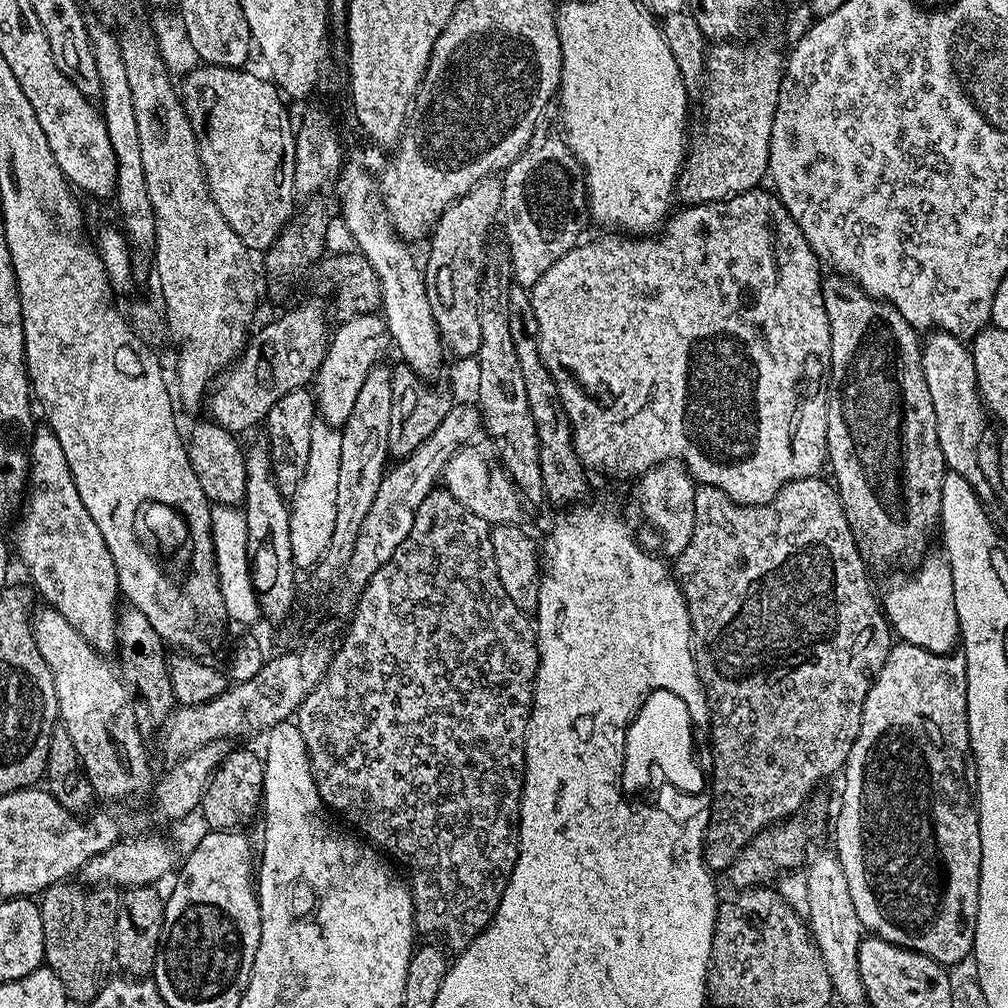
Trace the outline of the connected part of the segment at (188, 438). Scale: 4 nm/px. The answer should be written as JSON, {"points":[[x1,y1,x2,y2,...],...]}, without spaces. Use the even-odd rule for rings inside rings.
{"points":[[181,415,176,421,176,428,179,430,179,436,183,438,185,448,187,450,187,457,190,458,191,468,198,476,199,485,202,486,203,493,206,494,211,503,228,504,232,507,239,505,245,496,246,488,246,466,245,458,246,452,238,444,239,440,233,433,230,433,221,427,215,421,206,419,196,420,200,418,193,418,191,415]]}

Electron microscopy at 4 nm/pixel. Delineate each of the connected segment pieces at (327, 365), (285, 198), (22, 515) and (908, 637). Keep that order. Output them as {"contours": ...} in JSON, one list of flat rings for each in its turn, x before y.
{"contours":[[[378,314,362,315,335,327,329,339,327,354,314,381,315,403,323,423,339,428,345,424,368,372,383,359,382,354,391,344,388,328,383,317]],[[213,64,197,66,179,81,178,95,184,105,184,113,195,130,200,146,200,161,204,177,214,198,214,206,226,218,230,230,253,253,263,253,280,237,280,231,293,219,294,201,294,146,296,128,294,120,284,109,285,97,271,79,248,72,244,68,219,68]],[[42,424,33,431,34,438,31,446,28,446,29,453,29,489,26,493,26,503,19,513,18,521,20,525,16,528,16,540,14,536,14,552,20,555,20,560,24,563,24,568,28,571,28,576,32,579,31,587,40,591,40,596,44,599,43,603,50,608,56,608,58,614,62,614,62,618,66,618,66,622,70,622,70,626,74,626,74,630,78,630,78,634,82,634,82,638,86,638,86,642,90,642,90,646,94,646,101,654,115,653,118,648,118,607,116,603,121,603,122,593,120,591,120,582,118,580,118,570,114,566,114,558,110,558,110,550,106,546,106,538,102,538,102,530,98,530,98,526,94,522,94,518,90,518,90,514,86,510,86,506,82,506,82,498,78,498,78,488,74,485,73,475,70,473,70,466,67,465,66,454,62,451,62,446,58,443,58,438,53,434,51,428]],[[925,555,919,561,915,569,917,572,913,576,898,581,882,596,882,611,887,616,893,633,903,643,913,644,931,652,948,654,957,647,960,640,958,610,954,606,952,567,943,555,932,555]]]}

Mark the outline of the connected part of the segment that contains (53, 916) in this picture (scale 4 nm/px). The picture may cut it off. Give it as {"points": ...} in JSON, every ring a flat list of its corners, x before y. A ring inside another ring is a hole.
{"points":[[61,882,52,885,43,892,39,897,38,903,40,906,40,913,42,914,42,938,44,939,44,964,50,970,54,970,54,974,58,974,58,978,62,982,62,986,66,990,69,1001,75,1002,76,1000,84,1006,91,1005,92,1000,100,992,100,985,105,983,108,971,113,971,114,961,116,959,116,919,118,918,118,910,120,909,121,893,112,886,81,886,76,882]]}

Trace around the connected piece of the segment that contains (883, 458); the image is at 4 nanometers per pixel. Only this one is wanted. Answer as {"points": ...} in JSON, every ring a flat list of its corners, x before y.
{"points":[[828,274,823,277,820,289,822,290,822,298,826,306,826,318,830,318,830,354,828,359,830,361,830,373,832,377,828,380,828,429,825,430,824,436,828,439,828,460,832,463,832,476,834,487,840,493,840,501,844,507,845,514,848,515,848,522,852,525,852,531,858,537,858,547,866,557,867,563,872,564,912,564,915,565,929,551,928,543,932,540,932,532,937,531,938,521,940,518,940,507,942,506,942,482,944,481,944,473,946,465,942,458,942,446,938,446,938,426,934,418,934,402,930,402,930,390,926,390,926,378,922,370,922,358,920,357,920,349,922,347,921,337,918,335,917,329,910,326,910,322,906,322,906,318,902,318,902,314,898,314,898,310,894,310,894,306,890,306,884,300,876,300,870,294,866,294,853,280,848,279,847,276,839,274]]}

